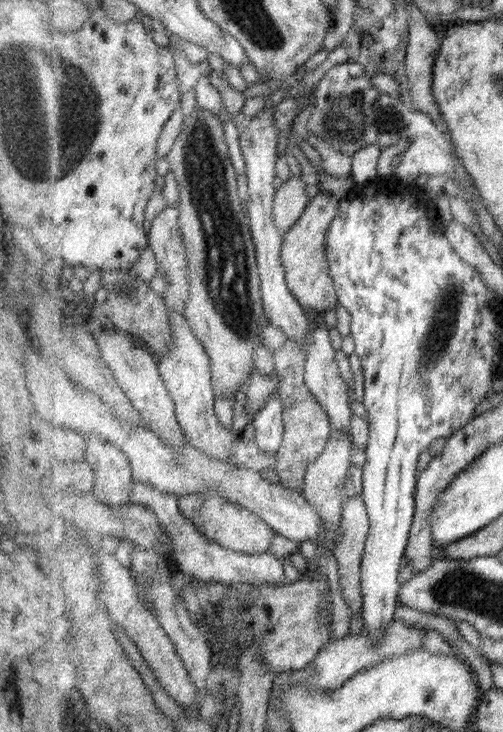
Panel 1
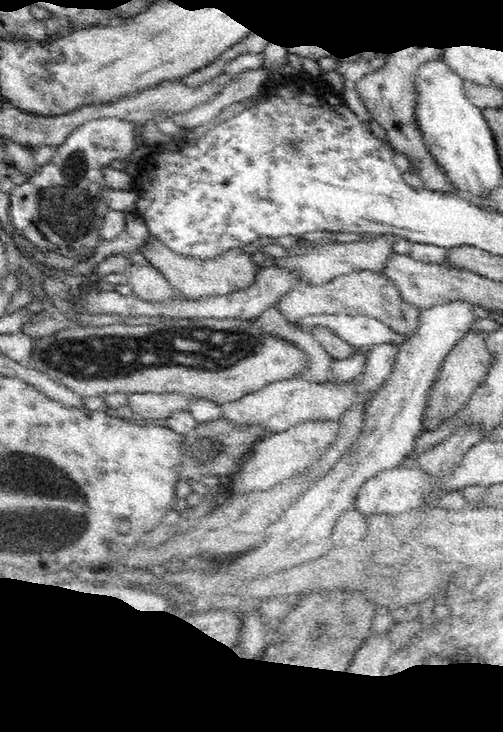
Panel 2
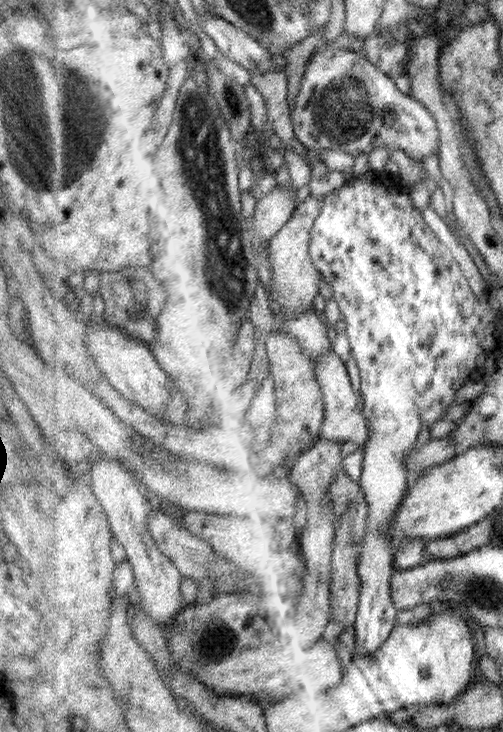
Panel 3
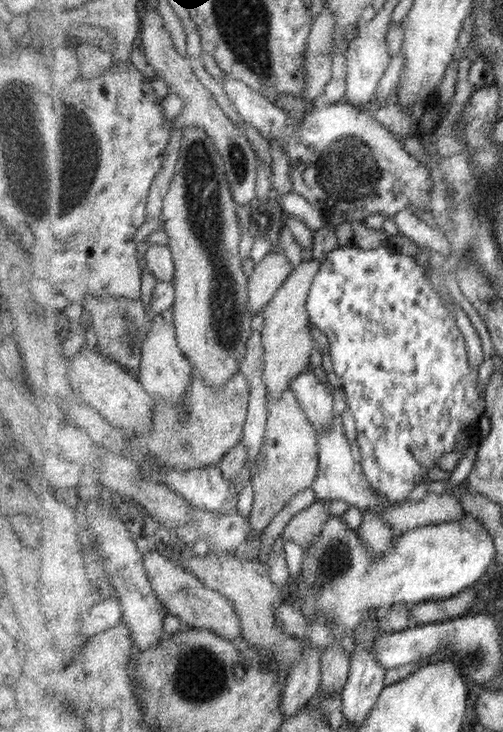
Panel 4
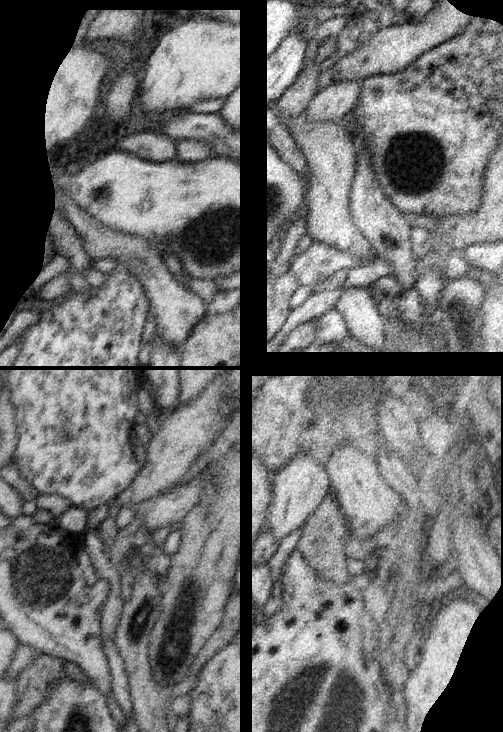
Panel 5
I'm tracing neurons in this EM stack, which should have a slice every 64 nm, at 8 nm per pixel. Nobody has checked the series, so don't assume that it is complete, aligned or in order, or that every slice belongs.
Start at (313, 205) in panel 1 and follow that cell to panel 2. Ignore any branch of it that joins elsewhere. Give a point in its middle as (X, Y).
(196, 278)

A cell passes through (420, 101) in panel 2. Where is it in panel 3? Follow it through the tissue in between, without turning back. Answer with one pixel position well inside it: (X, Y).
(442, 501)

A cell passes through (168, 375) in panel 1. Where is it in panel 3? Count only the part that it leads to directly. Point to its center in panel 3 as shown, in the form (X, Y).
(185, 350)

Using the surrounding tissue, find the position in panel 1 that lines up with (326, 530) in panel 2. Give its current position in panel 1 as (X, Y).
(65, 420)

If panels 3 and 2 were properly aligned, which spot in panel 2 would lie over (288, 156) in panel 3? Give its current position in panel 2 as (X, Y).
(106, 271)

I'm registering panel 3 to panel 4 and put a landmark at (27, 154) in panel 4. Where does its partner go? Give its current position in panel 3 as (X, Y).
(30, 123)

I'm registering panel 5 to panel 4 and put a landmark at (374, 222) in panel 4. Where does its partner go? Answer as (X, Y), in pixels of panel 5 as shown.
(39, 518)

